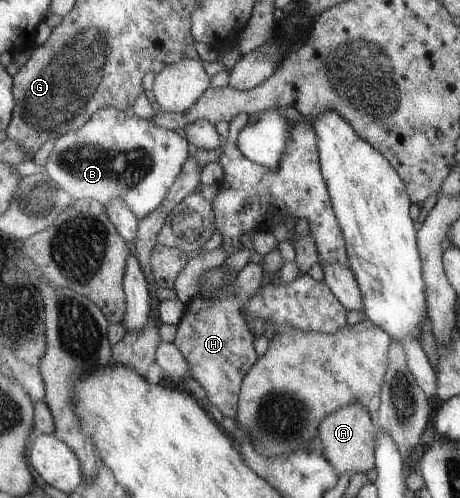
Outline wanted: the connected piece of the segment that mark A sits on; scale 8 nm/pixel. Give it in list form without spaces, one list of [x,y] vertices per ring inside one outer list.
[[[349,404],[324,418],[319,429],[318,442],[326,460],[340,475],[347,473],[351,477],[355,473],[365,473],[372,476],[376,467],[376,445],[378,427],[374,417],[361,404]]]

